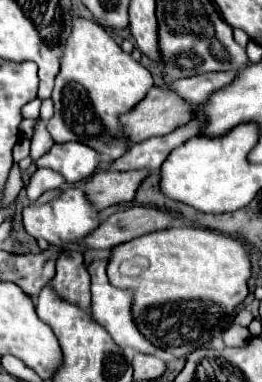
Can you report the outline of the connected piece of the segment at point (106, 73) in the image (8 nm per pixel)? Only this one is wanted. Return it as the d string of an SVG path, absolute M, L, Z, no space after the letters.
M74 18L52 92L54 116L48 120L48 132L52 132L54 142L76 140L116 160L130 146L130 140L120 132L118 114L132 110L150 88L150 72L126 54L100 24L86 18Z

